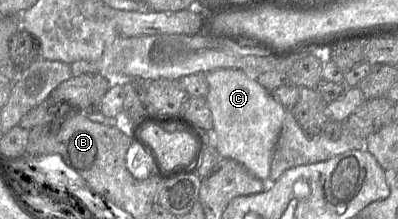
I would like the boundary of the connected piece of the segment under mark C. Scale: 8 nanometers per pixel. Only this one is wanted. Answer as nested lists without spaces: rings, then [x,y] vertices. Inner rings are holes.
[[[218,69],[205,73],[209,91],[206,96],[213,120],[212,139],[222,158],[233,159],[263,182],[268,182],[275,146],[287,110],[277,102],[271,92],[257,81],[257,75],[248,75],[238,69]]]

